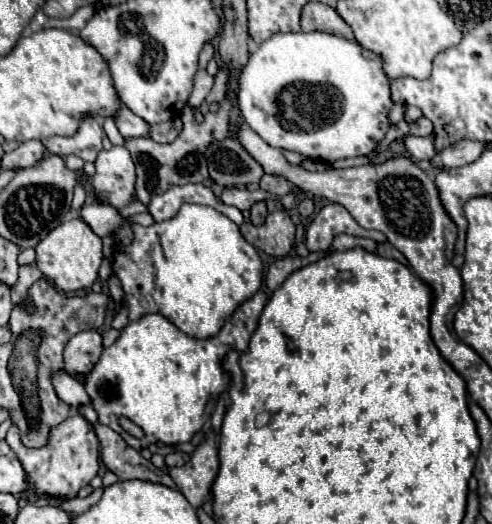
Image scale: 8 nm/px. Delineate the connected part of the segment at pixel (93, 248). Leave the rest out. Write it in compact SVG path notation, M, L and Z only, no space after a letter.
M73 218L53 228L47 234L47 238L35 246L35 252L37 252L37 268L43 272L45 278L49 278L57 288L65 292L89 288L99 278L99 266L103 262L101 238L81 218Z

